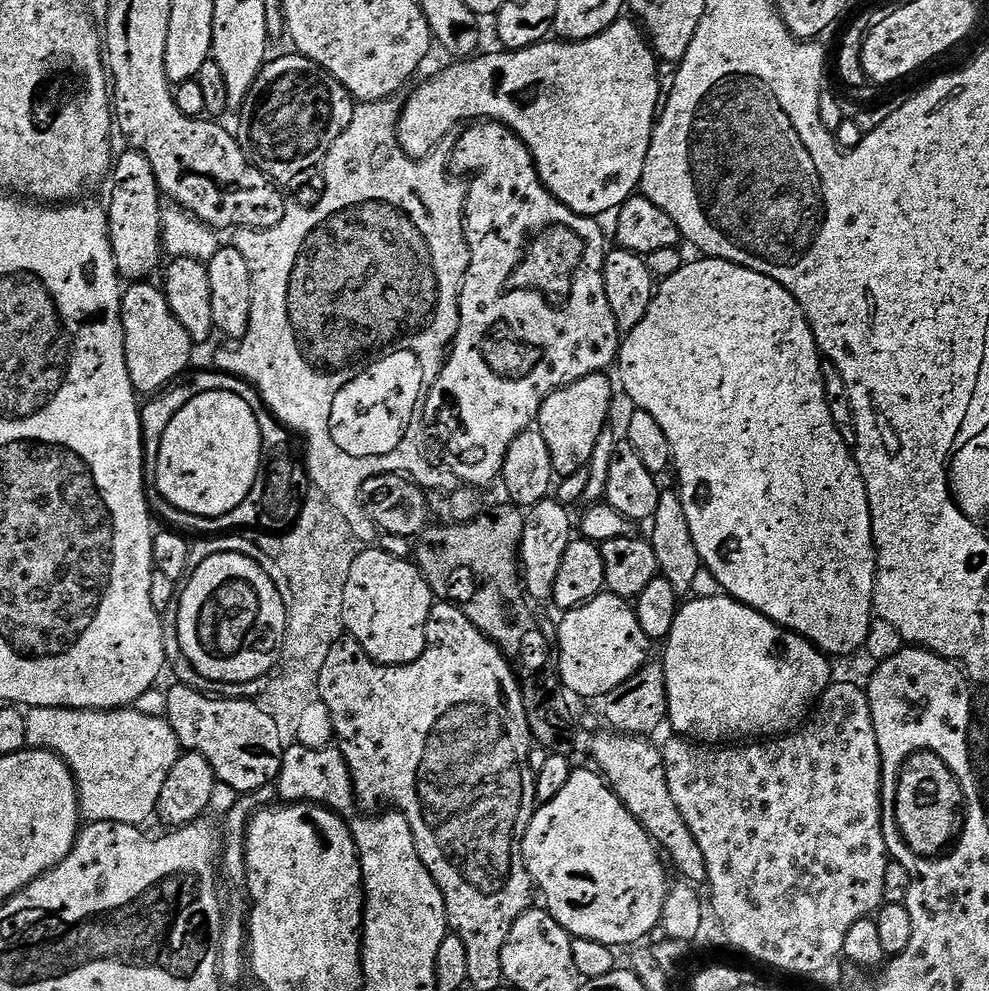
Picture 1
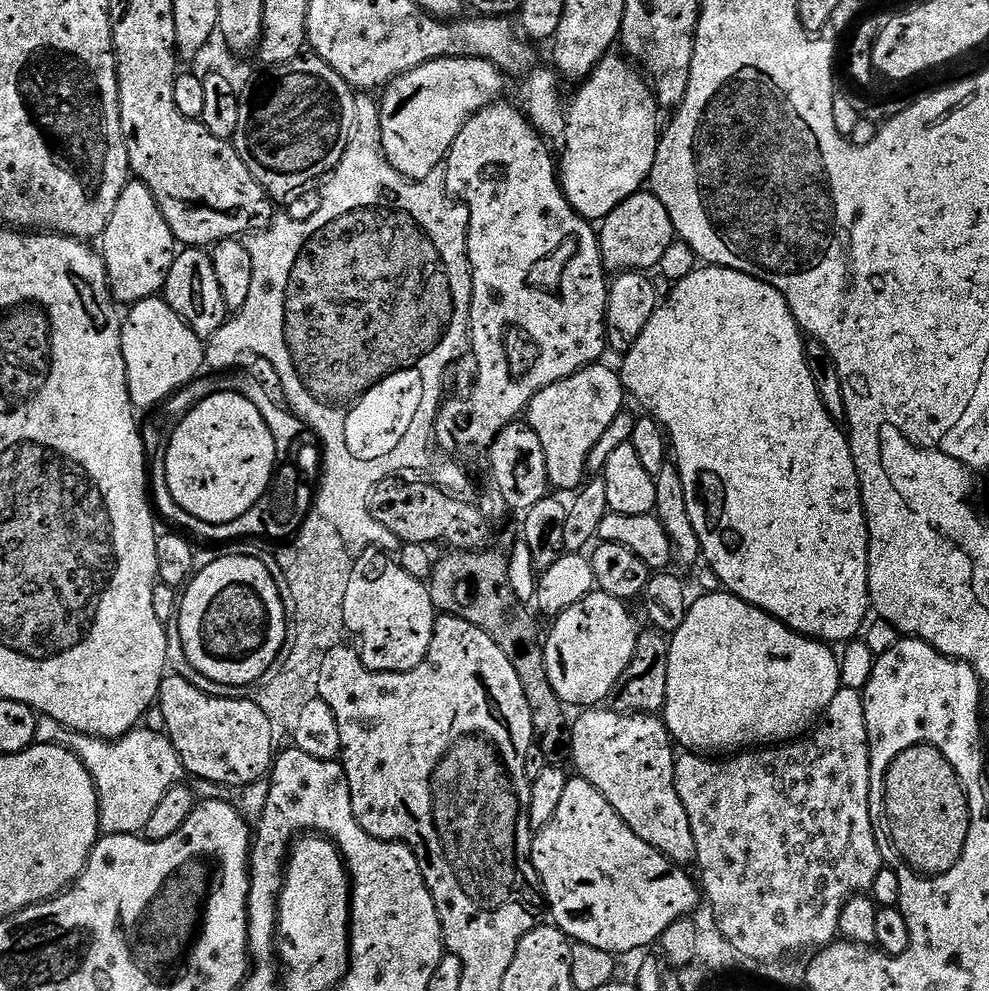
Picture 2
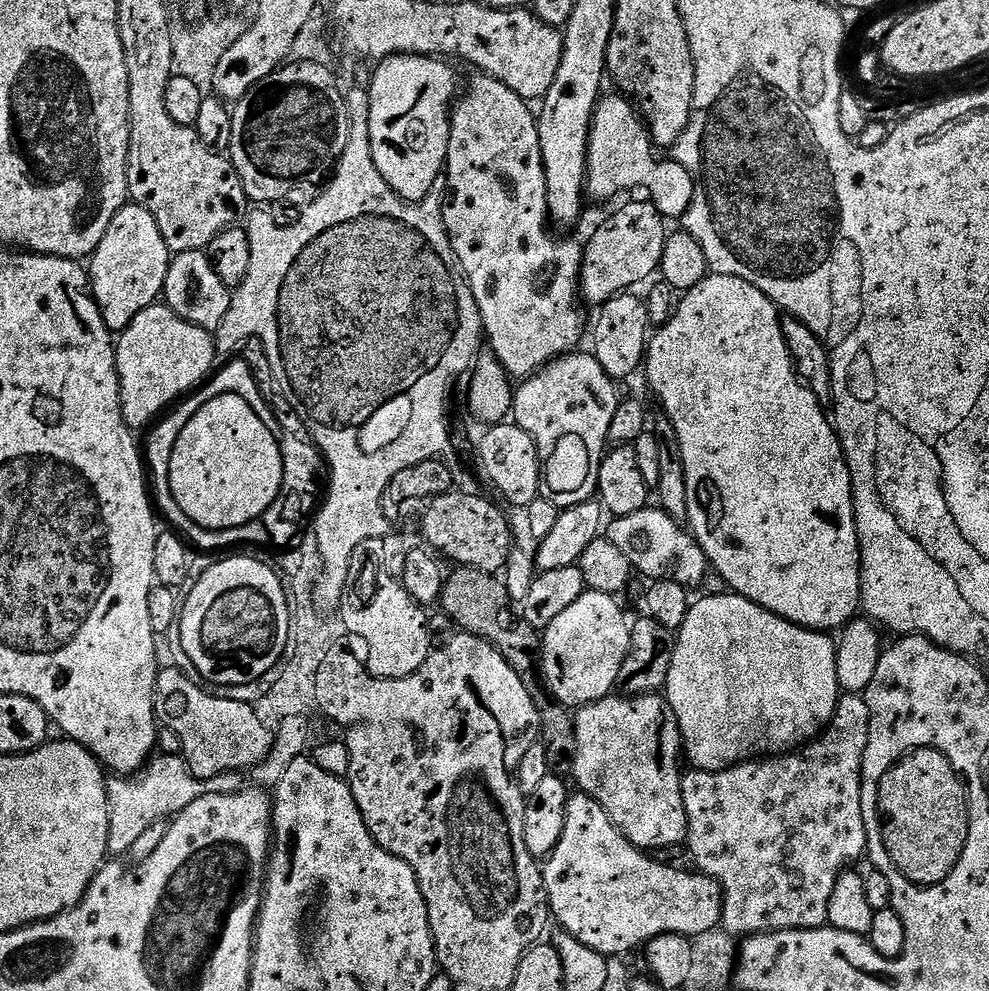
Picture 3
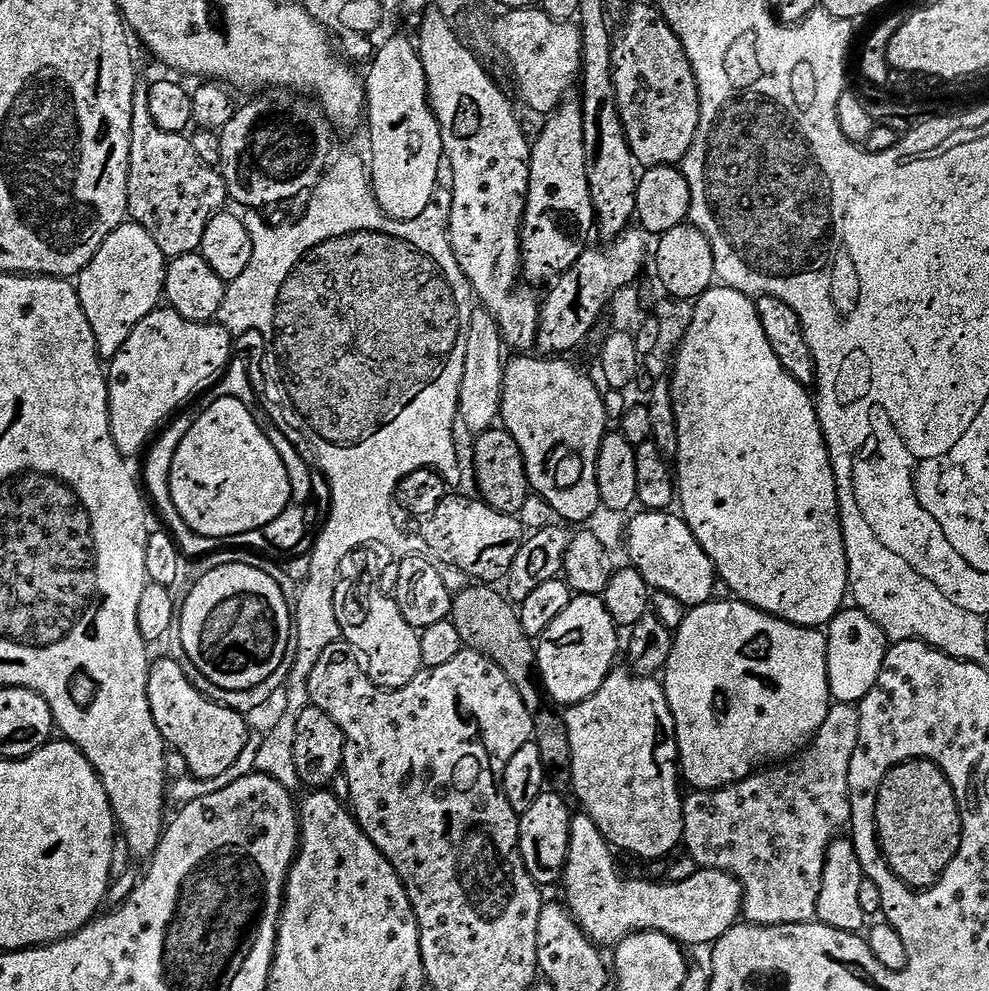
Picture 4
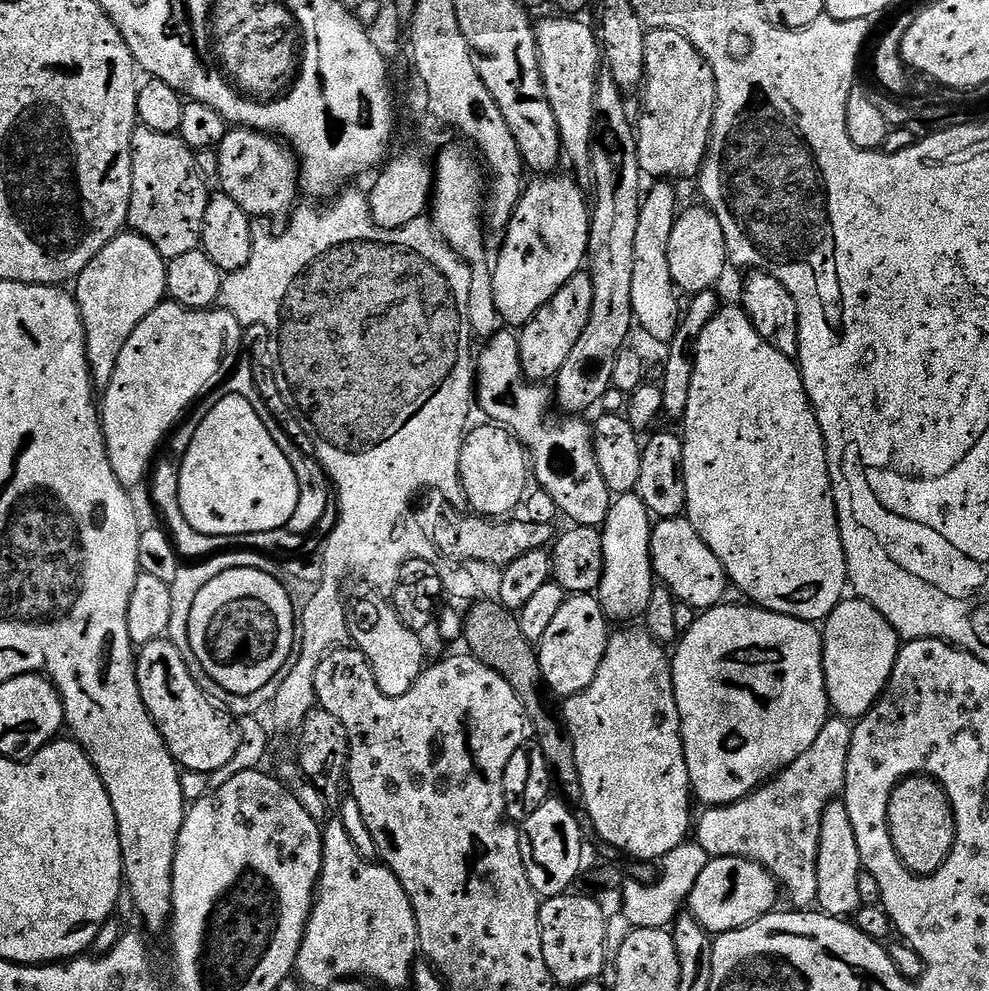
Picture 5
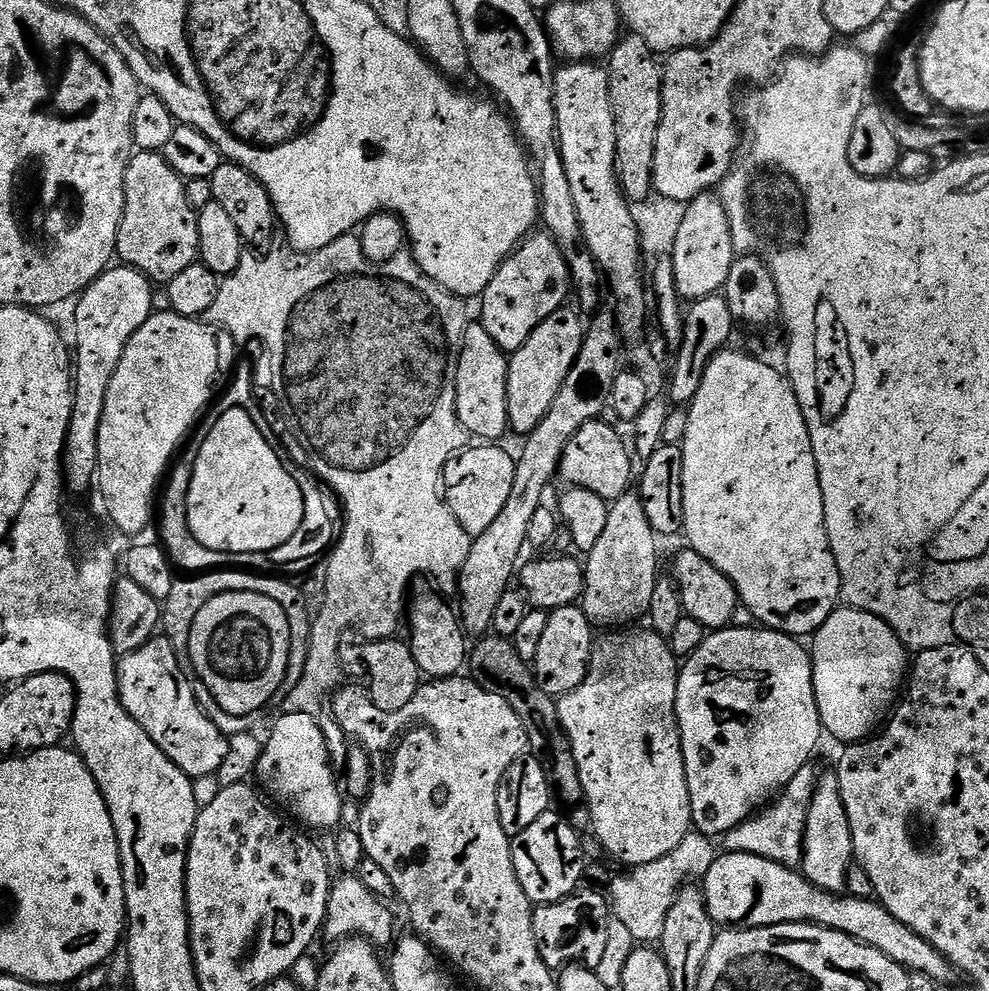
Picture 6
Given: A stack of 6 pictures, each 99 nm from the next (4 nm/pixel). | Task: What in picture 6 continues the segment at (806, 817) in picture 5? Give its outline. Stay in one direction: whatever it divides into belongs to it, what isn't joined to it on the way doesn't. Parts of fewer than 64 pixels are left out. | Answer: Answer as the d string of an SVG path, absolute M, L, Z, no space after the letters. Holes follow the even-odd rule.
M809 766L798 770L792 781L782 789L767 806L759 809L755 814L743 820L738 826L725 832L722 837L723 846L730 852L745 852L773 860L779 864L796 866L804 858L804 830L806 828L806 814L812 801L812 790L818 779L815 767Z

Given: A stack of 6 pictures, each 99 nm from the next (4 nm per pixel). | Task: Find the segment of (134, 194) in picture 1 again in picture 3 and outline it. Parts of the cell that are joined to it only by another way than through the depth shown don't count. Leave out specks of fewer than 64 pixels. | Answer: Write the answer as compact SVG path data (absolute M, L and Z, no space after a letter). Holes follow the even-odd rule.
M129 202L114 214L114 222L110 222L87 265L92 296L113 334L124 332L142 310L161 299L172 258L173 253L168 251L162 230L158 230L158 222L154 222L150 210Z

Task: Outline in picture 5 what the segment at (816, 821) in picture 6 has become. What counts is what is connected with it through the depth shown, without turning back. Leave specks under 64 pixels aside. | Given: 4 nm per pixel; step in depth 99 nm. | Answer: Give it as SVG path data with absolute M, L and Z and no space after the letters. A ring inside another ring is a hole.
M843 802L828 804L822 814L822 826L818 834L816 870L818 894L815 907L825 916L855 917L862 907L858 894L858 878L862 869L858 854L858 841L854 838L854 826L850 826L850 814Z

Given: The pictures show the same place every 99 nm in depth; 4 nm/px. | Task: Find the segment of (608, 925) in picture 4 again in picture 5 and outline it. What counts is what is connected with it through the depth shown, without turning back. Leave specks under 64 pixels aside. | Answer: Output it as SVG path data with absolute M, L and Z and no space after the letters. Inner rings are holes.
M717 856L709 859L708 865L699 875L693 892L688 896L686 908L692 919L710 934L736 932L739 928L750 926L755 920L761 920L763 916L773 911L777 907L776 892L778 896L776 880L760 864L737 856Z

